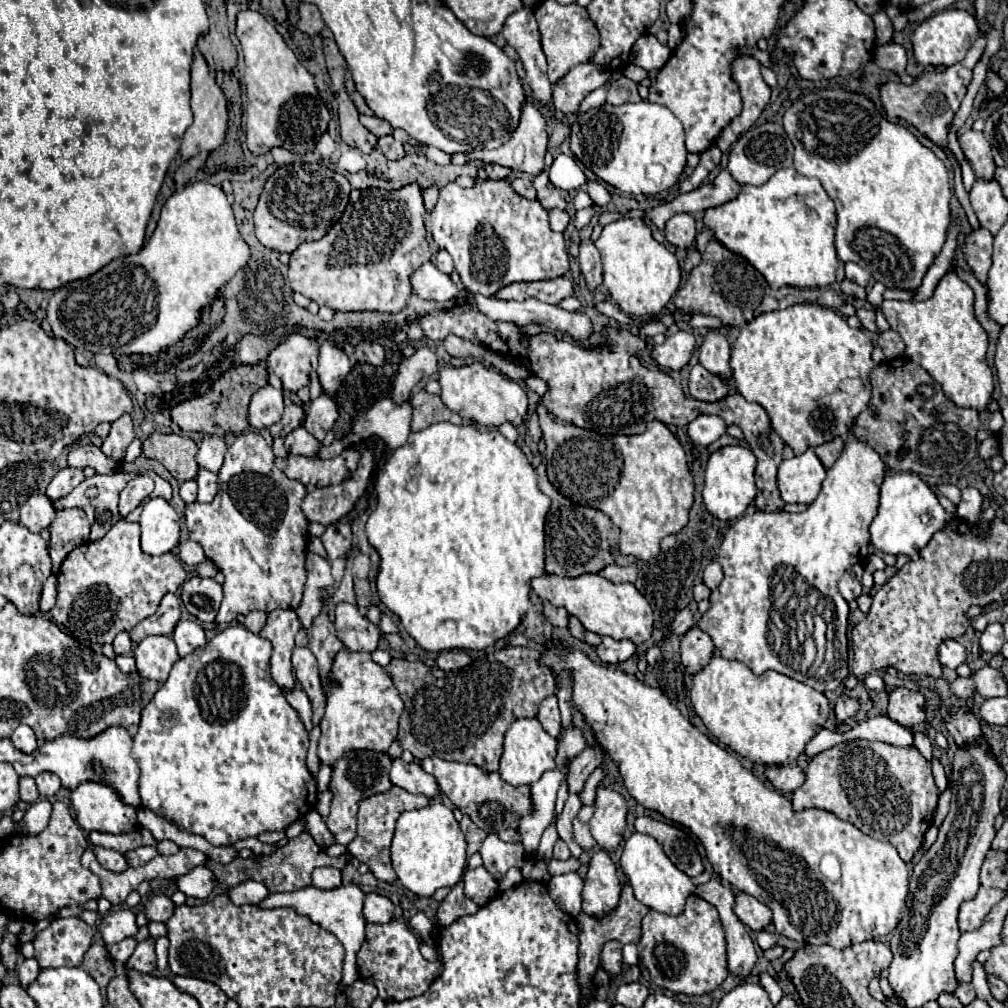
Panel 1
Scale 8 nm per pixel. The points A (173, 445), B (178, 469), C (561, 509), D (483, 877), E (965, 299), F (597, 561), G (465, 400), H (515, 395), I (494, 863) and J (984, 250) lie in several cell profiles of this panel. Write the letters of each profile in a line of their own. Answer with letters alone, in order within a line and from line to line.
A B
C F
D
E
G H
I
J

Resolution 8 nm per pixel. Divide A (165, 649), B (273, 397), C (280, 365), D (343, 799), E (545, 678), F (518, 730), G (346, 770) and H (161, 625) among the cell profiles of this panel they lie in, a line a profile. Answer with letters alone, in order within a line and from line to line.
A
B
C
D G
E
F
H

